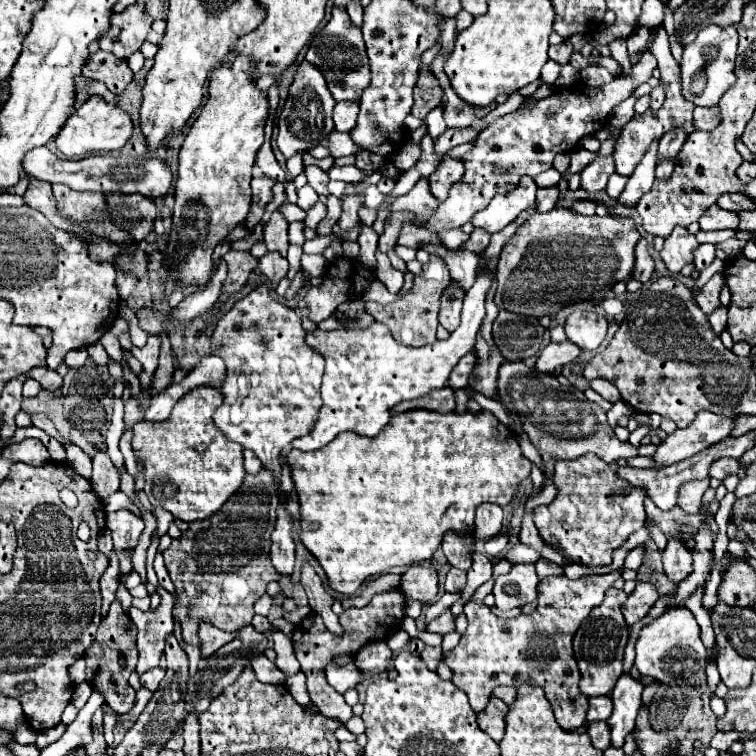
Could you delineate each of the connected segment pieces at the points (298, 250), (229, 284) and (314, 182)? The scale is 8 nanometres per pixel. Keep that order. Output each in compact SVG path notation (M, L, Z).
M290 245L288 249L288 255L286 255L290 261L290 271L288 271L288 277L290 281L294 279L294 275L300 271L300 257L302 257L302 247L300 245Z
M230 249L224 255L224 261L228 265L228 277L224 281L220 301L226 301L234 291L238 291L248 281L248 275L256 269L258 259L250 251L234 251L234 249Z
M306 167L306 177L308 177L308 183L314 187L314 191L320 195L320 197L328 197L328 173L318 169L318 167Z

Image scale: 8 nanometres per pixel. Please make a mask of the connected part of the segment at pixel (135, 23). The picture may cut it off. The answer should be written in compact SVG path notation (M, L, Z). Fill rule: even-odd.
M132 5L122 13L114 13L110 25L108 35L98 39L100 49L114 53L118 59L128 59L132 53L140 51L146 41L152 17L142 7Z

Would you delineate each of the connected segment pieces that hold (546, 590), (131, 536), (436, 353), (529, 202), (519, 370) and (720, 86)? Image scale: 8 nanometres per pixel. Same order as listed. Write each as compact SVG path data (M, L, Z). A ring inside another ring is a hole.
M614 569L604 575L586 575L580 579L568 579L566 575L544 577L538 583L536 609L530 615L518 615L514 619L496 617L488 605L468 601L464 605L468 629L456 649L444 655L444 663L454 671L452 681L468 695L472 709L480 713L490 701L492 689L498 685L520 687L522 683L532 683L546 691L560 727L572 731L584 725L588 697L578 689L580 671L572 657L572 635L592 607L604 601L606 589L622 577L622 571Z
M120 509L114 513L108 513L106 527L112 531L114 549L120 557L120 573L128 575L132 571L130 555L126 555L126 549L134 549L138 543L140 533L144 531L144 521L140 515L134 515L128 509Z
M478 271L478 277L474 281L474 285L468 289L466 297L464 297L464 307L462 307L462 323L460 327L450 333L450 337L446 341L436 341L434 345L424 345L424 347L408 347L402 343L396 343L394 337L390 335L388 327L380 325L380 323L372 323L366 329L334 329L334 331L322 331L322 329L314 329L312 333L308 333L308 345L312 345L316 351L320 351L326 359L326 369L324 369L324 377L322 377L322 407L318 411L318 419L312 427L312 431L300 439L296 439L292 443L292 447L300 449L300 451L316 451L322 449L324 445L328 445L336 435L340 435L342 431L356 431L360 435L378 435L382 431L382 427L390 421L390 409L404 401L404 399L414 399L420 395L426 395L430 389L436 387L444 387L448 381L448 375L452 373L452 369L456 367L456 363L474 349L476 345L476 333L484 321L486 309L486 293L490 289L490 285L494 283L494 273L492 271Z
M524 175L520 183L506 195L496 195L484 211L472 217L474 227L482 227L488 233L496 233L512 223L524 209L532 207L536 201L536 183L532 177Z
M506 361L500 367L498 393L512 413L520 413L526 435L542 455L544 481L548 481L554 475L554 463L558 459L570 461L578 459L580 455L594 453L602 461L612 463L618 459L632 459L638 455L638 447L634 447L630 441L620 441L614 435L612 427L606 421L606 413L600 405L596 405L594 401L586 401L584 393L578 389L566 389L556 381L554 375L544 375L526 369L526 365L518 361ZM526 411L532 411L532 417L526 417Z
M708 25L698 33L694 43L684 47L680 73L682 73L682 95L688 101L692 101L694 105L702 105L702 107L718 105L720 95L734 83L736 45L738 45L736 27Z

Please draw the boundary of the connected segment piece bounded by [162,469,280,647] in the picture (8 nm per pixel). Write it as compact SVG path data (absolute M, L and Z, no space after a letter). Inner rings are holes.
M262 469L254 477L246 475L242 489L236 491L220 511L216 511L210 519L190 523L188 531L184 531L178 539L172 539L170 549L162 553L166 569L176 587L176 605L172 609L172 615L182 627L184 643L200 647L200 637L198 637L200 621L208 621L224 631L238 631L240 627L252 621L254 617L252 607L256 599L260 599L266 593L266 585L270 581L280 579L280 573L270 563L268 555L268 539L276 521L276 505L278 505L276 485L272 485L270 471Z

